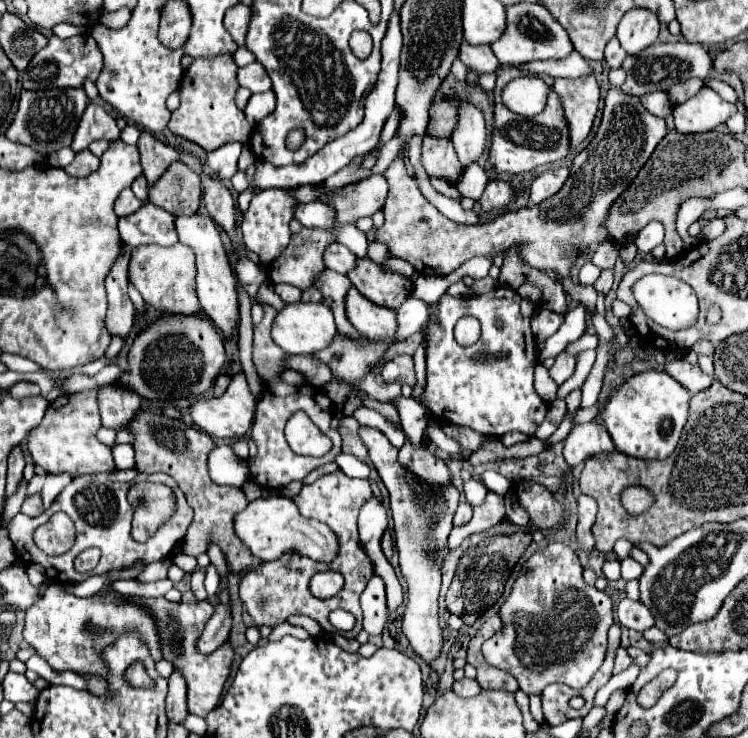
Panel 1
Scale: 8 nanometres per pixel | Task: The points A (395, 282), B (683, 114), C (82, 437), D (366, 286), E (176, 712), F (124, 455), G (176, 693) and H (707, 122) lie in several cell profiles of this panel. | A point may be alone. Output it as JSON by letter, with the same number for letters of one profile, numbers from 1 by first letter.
{"A":1,"B":2,"C":3,"D":1,"E":4,"F":5,"G":4,"H":2}

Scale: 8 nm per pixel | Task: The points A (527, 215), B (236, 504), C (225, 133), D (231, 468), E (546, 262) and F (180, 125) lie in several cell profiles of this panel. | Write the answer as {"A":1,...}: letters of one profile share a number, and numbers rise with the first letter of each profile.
{"A":1,"B":2,"C":3,"D":4,"E":1,"F":3}

